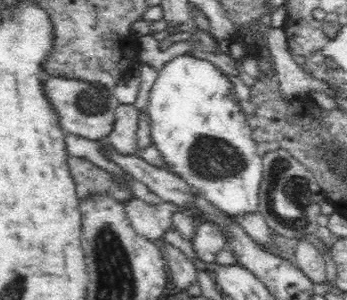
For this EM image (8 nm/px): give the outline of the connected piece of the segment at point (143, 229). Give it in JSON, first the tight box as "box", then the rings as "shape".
{"box":[125,198,186,243],"shape":[[[132,198],[125,203],[125,210],[130,226],[138,234],[159,243],[163,234],[173,226],[172,215],[175,212],[186,212],[186,207],[178,207],[168,202],[150,205],[138,198]]]}

